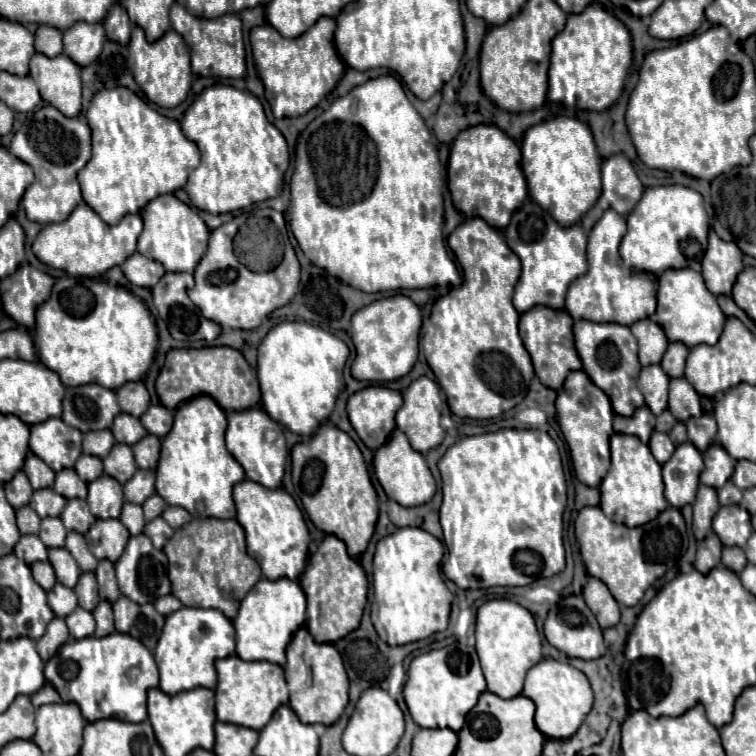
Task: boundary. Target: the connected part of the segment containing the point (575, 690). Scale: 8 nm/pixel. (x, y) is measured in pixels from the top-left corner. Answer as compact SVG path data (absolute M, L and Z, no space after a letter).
M544 658L536 666L532 666L526 674L524 682L524 696L528 696L536 704L536 728L546 736L546 738L570 738L576 734L580 724L584 722L586 714L592 708L592 688L588 684L588 678L572 668L568 662L562 660L548 660Z

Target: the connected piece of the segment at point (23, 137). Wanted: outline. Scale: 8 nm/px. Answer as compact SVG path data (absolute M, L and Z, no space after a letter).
M46 104L34 112L34 116L22 124L22 128L14 134L10 152L32 166L36 180L24 194L24 208L32 222L52 224L64 222L70 212L82 202L78 172L90 160L90 128L84 118L66 118L54 106Z

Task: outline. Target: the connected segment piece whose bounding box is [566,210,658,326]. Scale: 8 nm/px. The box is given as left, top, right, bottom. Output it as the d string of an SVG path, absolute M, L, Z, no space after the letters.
M608 210L594 224L588 234L588 272L576 278L566 294L566 312L574 320L590 322L616 322L630 326L636 320L650 318L657 307L658 281L654 274L638 272L634 268L624 268L620 260L619 246L626 234L626 218Z

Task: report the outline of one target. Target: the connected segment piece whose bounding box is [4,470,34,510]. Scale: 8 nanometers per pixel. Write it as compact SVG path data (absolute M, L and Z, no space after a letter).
M20 470L8 484L4 484L4 492L8 496L8 502L18 510L30 502L34 488L28 484L28 478Z

